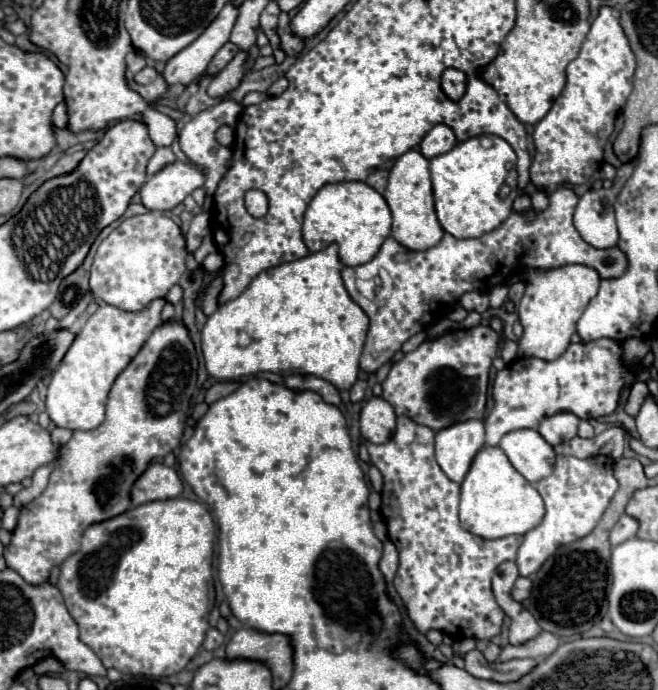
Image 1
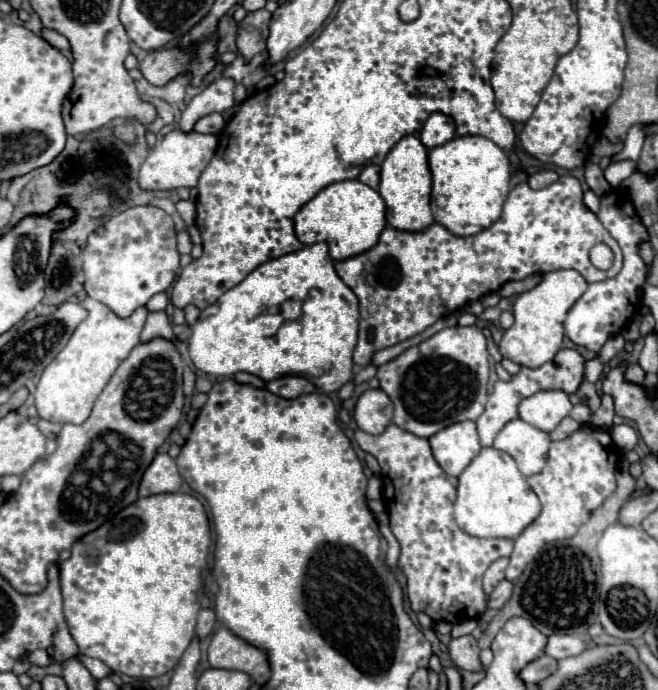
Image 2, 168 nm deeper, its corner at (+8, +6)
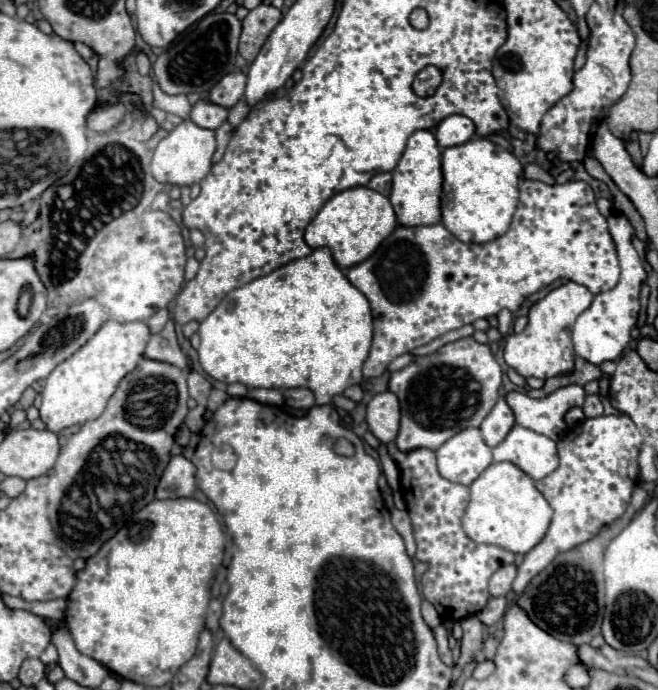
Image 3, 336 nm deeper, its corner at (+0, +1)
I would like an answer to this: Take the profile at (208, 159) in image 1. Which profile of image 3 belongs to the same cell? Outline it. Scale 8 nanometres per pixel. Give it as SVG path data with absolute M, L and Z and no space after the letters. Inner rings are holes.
M232 71L232 73L224 75L224 79L220 79L220 83L216 83L216 87L212 87L210 101L230 109L242 99L244 87L246 87L246 75L242 71Z

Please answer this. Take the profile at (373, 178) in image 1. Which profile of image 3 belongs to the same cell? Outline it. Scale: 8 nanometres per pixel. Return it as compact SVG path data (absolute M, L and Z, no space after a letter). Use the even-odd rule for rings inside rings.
M378 173L378 175L374 175L374 177L370 179L368 187L388 197L388 195L390 195L390 189L392 189L392 175L390 175L390 173Z

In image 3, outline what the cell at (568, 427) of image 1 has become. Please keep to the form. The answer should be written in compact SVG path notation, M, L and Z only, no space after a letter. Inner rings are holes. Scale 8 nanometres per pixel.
M568 385L544 399L532 399L520 391L510 391L504 399L518 425L558 441L566 431L564 413L574 405L584 405L586 391L580 385Z

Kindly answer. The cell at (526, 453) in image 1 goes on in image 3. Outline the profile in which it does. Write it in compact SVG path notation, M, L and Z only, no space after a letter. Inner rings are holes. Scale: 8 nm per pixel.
M514 425L510 433L492 449L494 461L510 461L534 481L544 479L558 467L556 443L526 427Z

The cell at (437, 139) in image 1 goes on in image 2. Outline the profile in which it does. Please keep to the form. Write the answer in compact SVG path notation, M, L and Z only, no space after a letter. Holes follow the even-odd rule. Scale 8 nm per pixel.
M436 112L432 114L426 124L422 126L420 130L420 142L426 146L426 148L434 148L434 146L440 146L448 140L452 140L456 136L456 128L454 128L454 122L452 118Z

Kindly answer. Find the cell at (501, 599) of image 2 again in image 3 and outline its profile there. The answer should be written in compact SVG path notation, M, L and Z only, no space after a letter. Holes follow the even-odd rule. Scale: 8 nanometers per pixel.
M492 597L486 603L486 607L478 613L478 619L484 625L496 625L504 617L504 611L506 609L508 609L508 599L506 597Z

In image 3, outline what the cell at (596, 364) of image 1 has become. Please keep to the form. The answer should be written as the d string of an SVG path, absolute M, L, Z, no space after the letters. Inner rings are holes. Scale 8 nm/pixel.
M500 399L492 413L486 415L486 419L480 425L480 433L484 437L484 441L488 443L488 447L496 447L512 429L514 419L512 419L512 411L508 411L508 403L504 403L504 399Z

